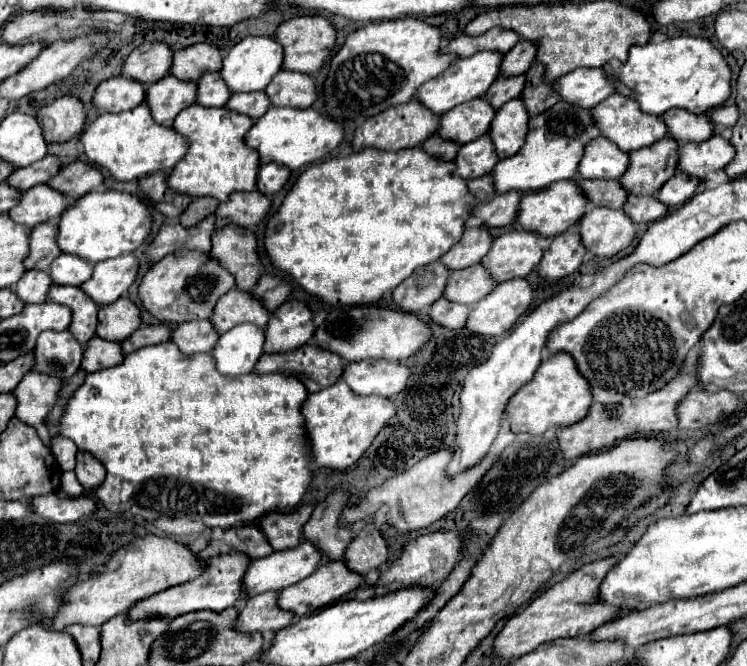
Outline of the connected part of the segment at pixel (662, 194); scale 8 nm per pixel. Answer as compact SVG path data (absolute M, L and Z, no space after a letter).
M674 174L656 194L656 198L670 206L670 208L676 208L680 204L684 204L686 200L690 200L694 196L698 188L698 178L696 176L686 176L686 174Z

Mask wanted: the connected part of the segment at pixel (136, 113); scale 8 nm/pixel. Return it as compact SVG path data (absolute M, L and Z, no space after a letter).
M140 104L120 114L98 116L80 134L80 144L84 146L86 158L98 168L106 170L118 182L144 178L158 170L170 172L188 148L188 142L178 132L168 126L160 126L152 120L150 108L146 104Z

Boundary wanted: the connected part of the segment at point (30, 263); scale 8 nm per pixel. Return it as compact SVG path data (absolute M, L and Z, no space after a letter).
M38 224L30 232L30 250L24 258L24 268L32 270L48 270L52 260L60 254L56 248L56 226L54 224Z

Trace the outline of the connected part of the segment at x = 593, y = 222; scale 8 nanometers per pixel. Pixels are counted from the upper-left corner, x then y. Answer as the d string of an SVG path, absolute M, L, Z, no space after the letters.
M594 206L578 220L578 232L588 252L608 258L630 246L636 230L622 210Z

